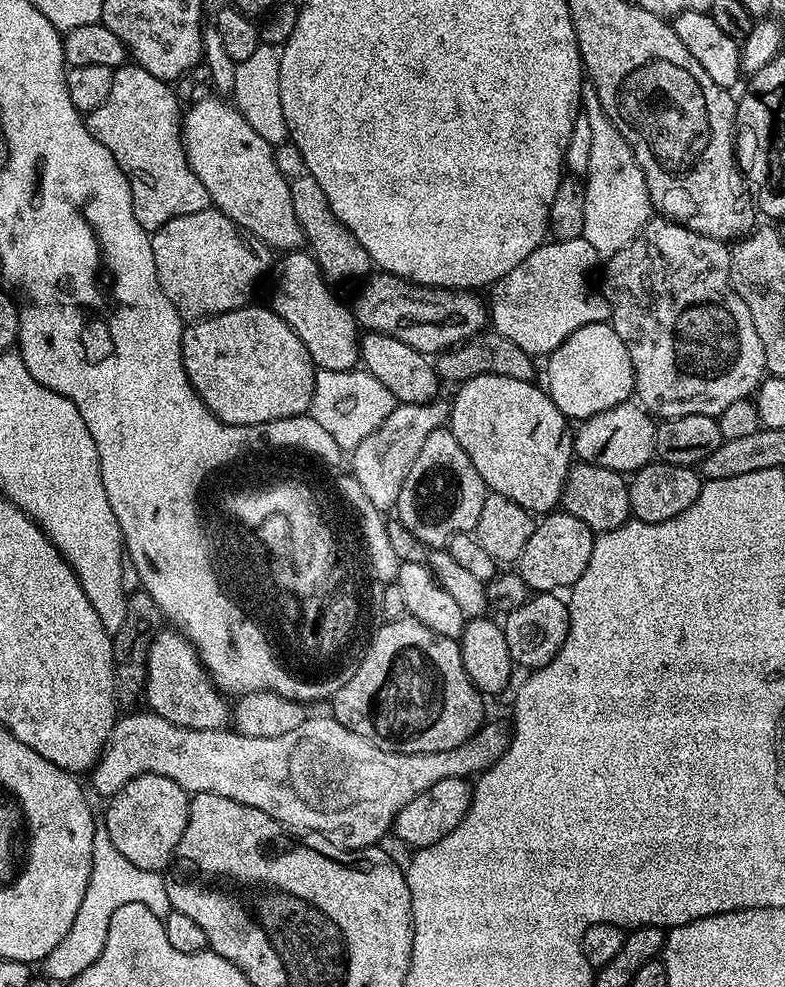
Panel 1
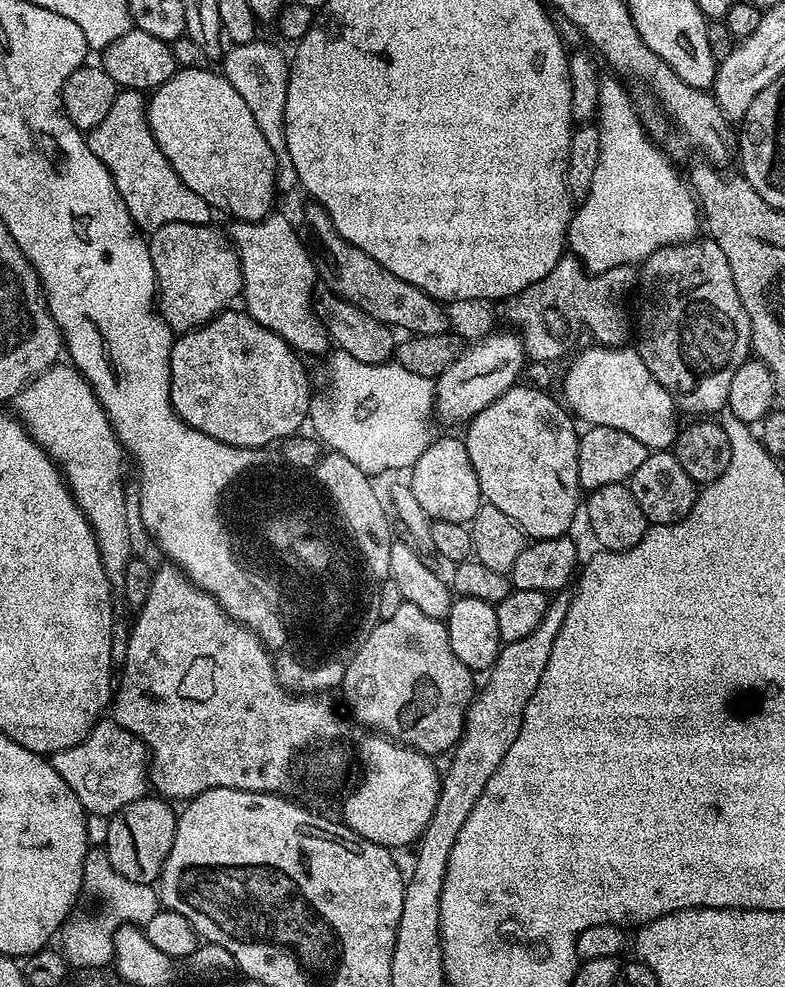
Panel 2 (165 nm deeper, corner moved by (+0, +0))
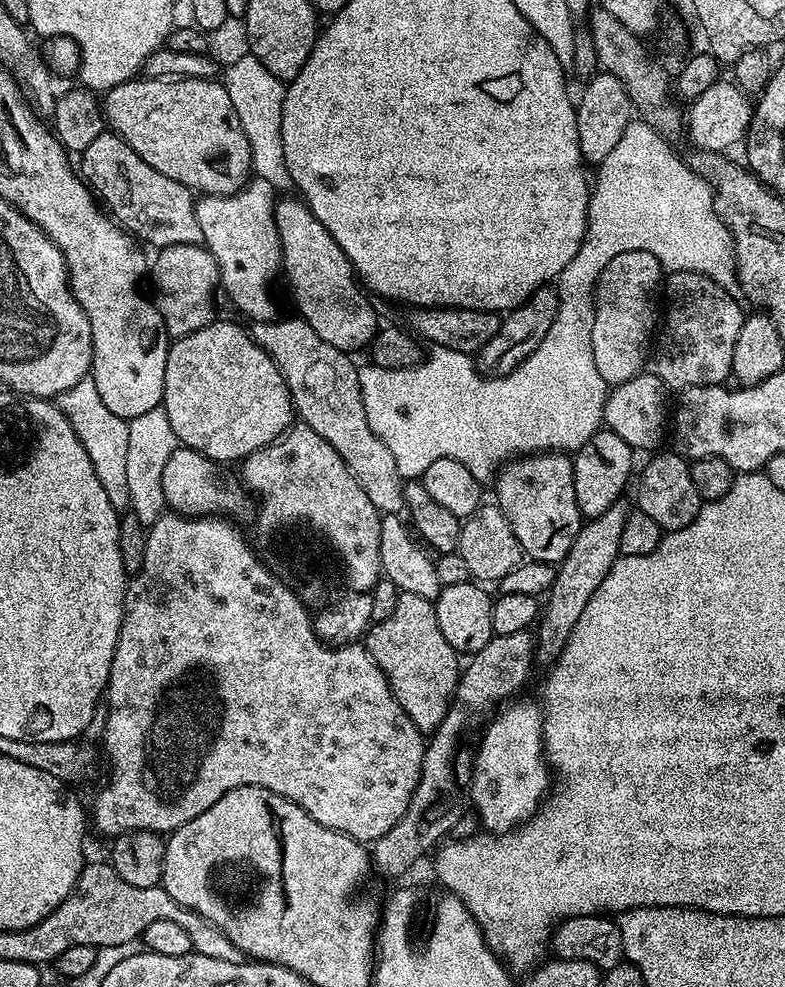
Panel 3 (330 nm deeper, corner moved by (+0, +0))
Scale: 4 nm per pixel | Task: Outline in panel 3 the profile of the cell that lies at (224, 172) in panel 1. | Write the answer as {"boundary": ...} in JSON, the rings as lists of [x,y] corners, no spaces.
{"boundary":[[[133,78],[102,96],[106,124],[158,174],[182,182],[193,193],[229,196],[250,179],[252,156],[242,122],[219,79]]]}

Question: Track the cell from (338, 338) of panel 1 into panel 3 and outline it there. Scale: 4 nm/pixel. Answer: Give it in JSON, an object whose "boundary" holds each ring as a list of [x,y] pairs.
{"boundary":[[[257,178],[249,179],[244,187],[239,188],[229,196],[205,196],[201,195],[196,200],[196,217],[198,226],[202,226],[204,235],[202,244],[211,252],[216,259],[216,265],[220,271],[220,284],[228,291],[230,299],[236,303],[240,312],[249,316],[249,321],[275,320],[276,304],[272,301],[272,279],[282,272],[282,253],[280,251],[280,235],[276,225],[276,202],[278,199],[277,189],[272,188],[270,183]]]}

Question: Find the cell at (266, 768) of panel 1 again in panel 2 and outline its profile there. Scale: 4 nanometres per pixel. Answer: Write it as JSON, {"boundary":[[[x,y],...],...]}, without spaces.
{"boundary":[[[101,718],[92,727],[90,734],[86,734],[82,743],[61,752],[51,753],[50,759],[54,770],[58,770],[58,774],[62,774],[62,782],[66,782],[66,786],[70,786],[76,791],[76,797],[82,802],[85,813],[91,814],[93,817],[96,815],[110,818],[118,810],[122,810],[122,806],[139,800],[141,796],[145,795],[146,749],[144,743],[139,736],[126,731],[122,725],[113,722],[111,719]]]}

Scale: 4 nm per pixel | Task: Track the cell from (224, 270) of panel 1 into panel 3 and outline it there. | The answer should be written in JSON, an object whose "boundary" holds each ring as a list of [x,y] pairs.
{"boundary":[[[175,244],[174,246],[166,246],[165,248],[159,249],[155,253],[156,255],[156,265],[151,265],[150,268],[150,280],[152,276],[152,280],[156,283],[156,296],[154,295],[154,303],[156,309],[158,310],[158,314],[162,318],[162,322],[164,323],[164,329],[168,331],[169,337],[179,338],[181,336],[189,336],[190,334],[194,334],[198,330],[202,330],[208,324],[213,323],[214,315],[212,316],[212,295],[215,294],[216,288],[218,292],[218,285],[220,284],[220,271],[218,270],[218,266],[216,265],[216,259],[212,257],[211,252],[208,251],[207,248],[201,246],[200,244]]]}

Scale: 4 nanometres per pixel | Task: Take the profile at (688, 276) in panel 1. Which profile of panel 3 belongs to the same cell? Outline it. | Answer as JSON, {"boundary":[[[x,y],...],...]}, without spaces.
{"boundary":[[[674,272],[663,281],[662,296],[668,299],[668,317],[665,320],[663,317],[662,331],[658,336],[660,357],[656,360],[655,375],[665,382],[673,380],[679,386],[723,385],[727,381],[724,379],[732,376],[734,342],[738,342],[738,330],[742,330],[746,319],[746,312],[740,309],[741,301],[736,301],[732,295],[729,289],[718,286],[718,282],[706,274],[697,272]]]}

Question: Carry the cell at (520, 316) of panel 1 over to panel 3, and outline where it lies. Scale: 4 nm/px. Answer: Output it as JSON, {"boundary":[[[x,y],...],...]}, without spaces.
{"boundary":[[[630,250],[626,254],[618,254],[618,258],[613,258],[610,266],[602,270],[600,281],[596,283],[594,297],[596,313],[592,345],[598,374],[602,374],[602,378],[610,386],[625,384],[630,378],[645,371],[648,343],[651,340],[653,343],[654,333],[658,328],[656,308],[652,305],[652,292],[659,293],[661,288],[660,263],[654,254],[646,250]]]}

